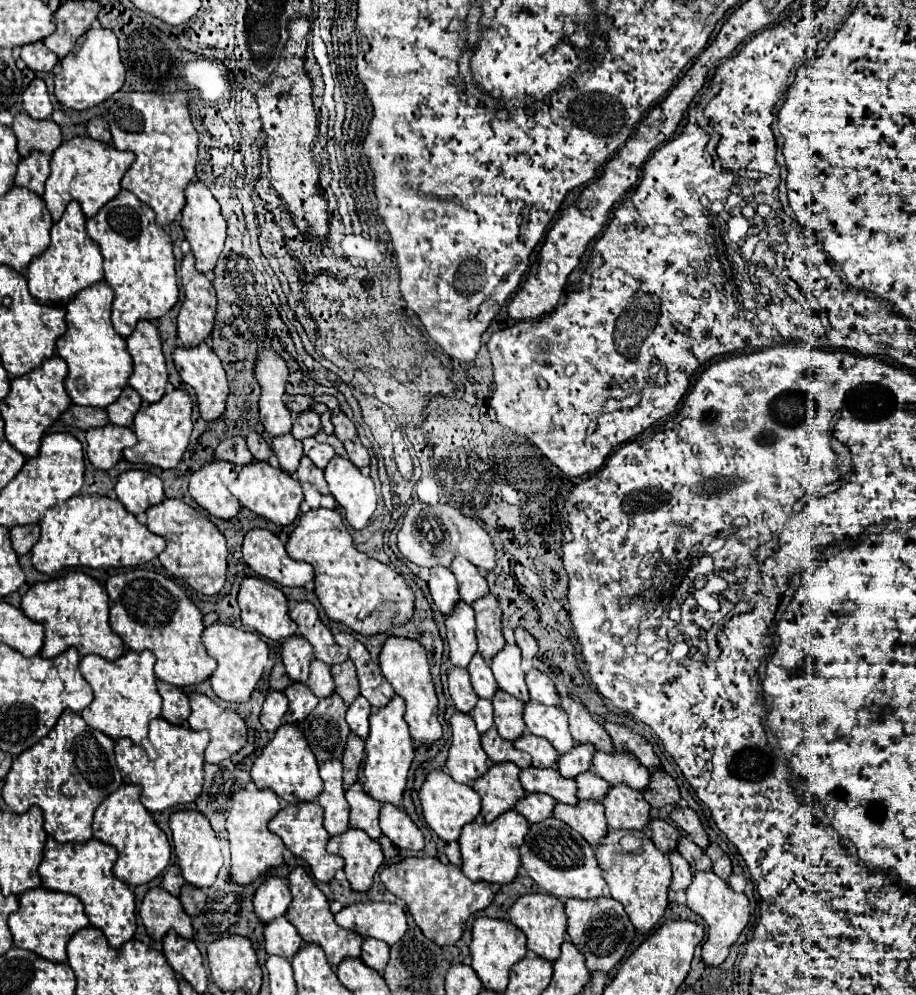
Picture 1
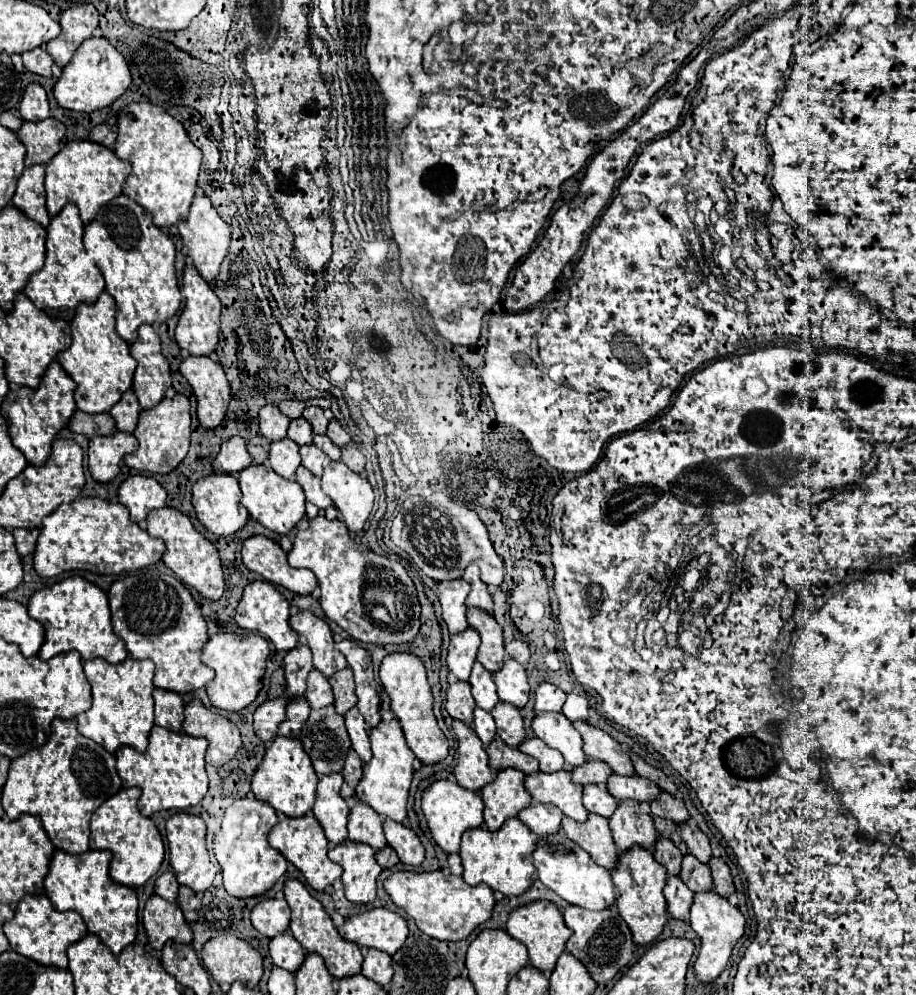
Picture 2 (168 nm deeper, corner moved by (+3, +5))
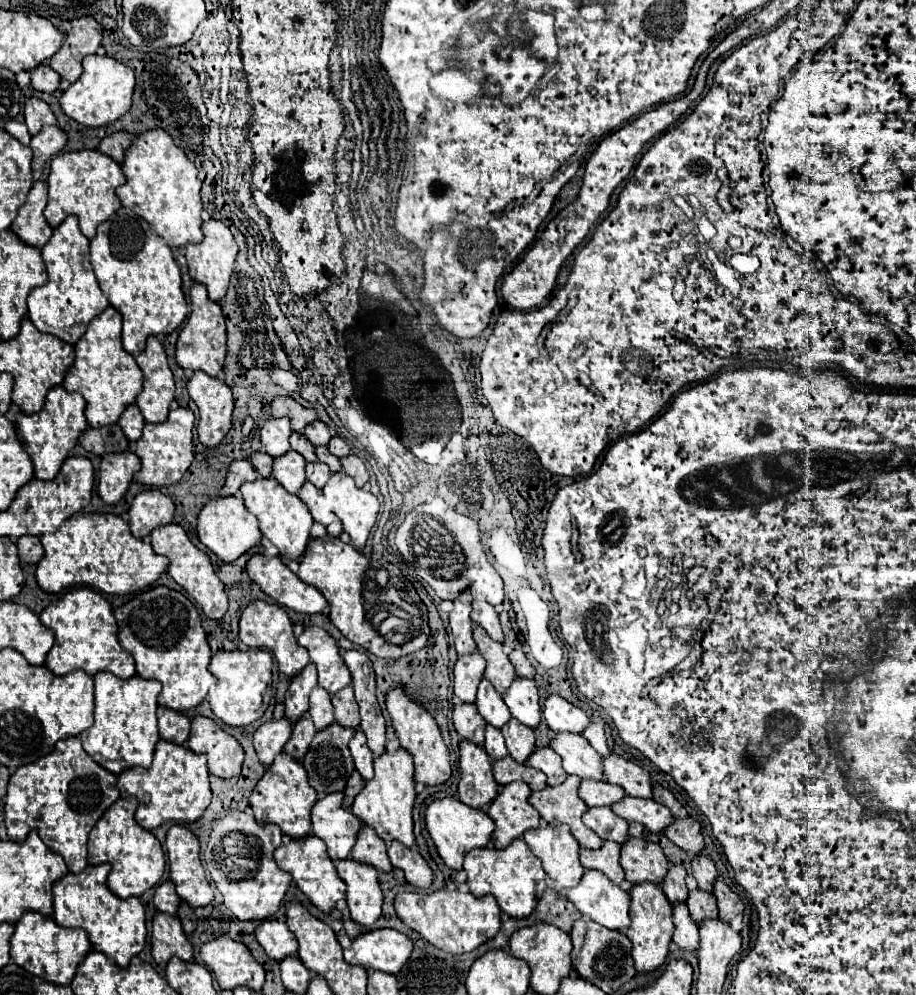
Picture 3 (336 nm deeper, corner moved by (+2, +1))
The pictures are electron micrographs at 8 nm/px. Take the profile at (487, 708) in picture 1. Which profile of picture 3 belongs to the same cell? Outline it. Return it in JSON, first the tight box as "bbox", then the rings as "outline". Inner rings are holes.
{"bbox":[484,726,508,760],"outline":[[[486,726],[484,748],[486,748],[486,752],[488,752],[488,756],[492,760],[500,760],[500,758],[508,756],[508,750],[506,750],[506,744],[504,744],[504,736],[498,730],[494,730],[494,726]]]}

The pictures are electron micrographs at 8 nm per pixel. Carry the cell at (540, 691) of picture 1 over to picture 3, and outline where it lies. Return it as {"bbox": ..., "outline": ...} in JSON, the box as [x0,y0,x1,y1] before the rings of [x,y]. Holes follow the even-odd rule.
{"bbox":[544,694,588,734],"outline":[[[552,694],[544,704],[544,720],[552,732],[572,732],[582,734],[588,726],[588,716],[584,710],[576,708],[568,700]]]}

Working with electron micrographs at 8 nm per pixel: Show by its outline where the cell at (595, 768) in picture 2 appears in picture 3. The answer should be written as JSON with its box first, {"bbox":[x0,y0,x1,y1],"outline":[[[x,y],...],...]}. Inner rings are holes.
{"bbox":[578,780,626,808],"outline":[[[582,780],[580,790],[578,790],[580,798],[588,804],[588,808],[600,808],[600,806],[612,806],[616,802],[620,802],[626,792],[620,786],[610,786],[608,782],[590,782],[590,780]]]}

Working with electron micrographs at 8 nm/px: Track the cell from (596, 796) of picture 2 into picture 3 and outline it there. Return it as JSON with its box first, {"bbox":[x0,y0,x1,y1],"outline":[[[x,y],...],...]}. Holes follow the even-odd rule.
{"bbox":[582,808,628,844],"outline":[[[598,808],[598,810],[588,810],[582,816],[582,822],[594,830],[602,840],[610,840],[616,844],[626,844],[628,840],[628,822],[622,822],[610,808]]]}

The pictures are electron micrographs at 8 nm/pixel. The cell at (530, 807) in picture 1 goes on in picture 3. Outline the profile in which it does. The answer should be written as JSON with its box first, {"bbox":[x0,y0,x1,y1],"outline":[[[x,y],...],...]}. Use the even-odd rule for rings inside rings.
{"bbox":[524,826,584,896],"outline":[[[540,826],[538,830],[530,830],[524,842],[532,850],[536,858],[540,858],[542,868],[548,878],[554,882],[552,890],[560,896],[572,886],[576,886],[584,876],[584,866],[578,860],[578,842],[570,838],[570,830],[566,826]]]}

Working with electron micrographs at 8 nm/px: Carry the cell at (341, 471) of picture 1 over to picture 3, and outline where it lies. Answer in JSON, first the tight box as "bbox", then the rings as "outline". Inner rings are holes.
{"bbox":[324,472,380,550],"outline":[[[344,472],[330,476],[328,484],[324,486],[324,496],[330,502],[332,512],[340,518],[350,542],[358,550],[364,550],[380,510],[378,498],[368,490],[356,488],[354,480]]]}

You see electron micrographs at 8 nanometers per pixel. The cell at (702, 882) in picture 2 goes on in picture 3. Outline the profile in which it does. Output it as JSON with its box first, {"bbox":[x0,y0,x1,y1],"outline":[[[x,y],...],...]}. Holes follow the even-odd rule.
{"bbox":[686,890,718,926],"outline":[[[690,890],[686,906],[696,926],[708,918],[718,918],[718,906],[714,894],[702,894],[702,890]]]}

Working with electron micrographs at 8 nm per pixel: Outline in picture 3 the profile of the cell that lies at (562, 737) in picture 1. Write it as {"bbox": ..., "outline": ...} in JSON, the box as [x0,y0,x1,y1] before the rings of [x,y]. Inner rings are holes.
{"bbox":[552,734,602,780],"outline":[[[556,734],[552,750],[560,754],[566,774],[602,780],[602,756],[580,734]]]}

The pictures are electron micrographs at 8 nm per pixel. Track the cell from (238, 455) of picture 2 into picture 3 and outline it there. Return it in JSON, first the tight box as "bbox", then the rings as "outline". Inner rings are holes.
{"bbox":[222,460,258,496],"outline":[[[234,460],[230,464],[226,484],[222,488],[222,496],[238,496],[240,486],[244,482],[254,482],[256,478],[258,478],[258,472],[252,468],[252,464],[248,460]]]}

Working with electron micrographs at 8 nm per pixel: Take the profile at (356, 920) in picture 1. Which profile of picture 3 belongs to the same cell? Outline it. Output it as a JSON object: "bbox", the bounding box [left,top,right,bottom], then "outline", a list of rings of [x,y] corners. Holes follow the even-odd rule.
{"bbox":[344,928,414,974],"outline":[[[384,928],[360,934],[352,940],[352,950],[344,950],[344,960],[366,970],[398,974],[412,954],[414,944],[396,930]]]}

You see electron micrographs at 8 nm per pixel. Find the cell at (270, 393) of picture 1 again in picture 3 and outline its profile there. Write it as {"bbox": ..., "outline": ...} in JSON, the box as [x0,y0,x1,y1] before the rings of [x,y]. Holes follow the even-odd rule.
{"bbox":[260,418,290,458],"outline":[[[270,418],[260,430],[260,440],[264,444],[266,454],[270,454],[272,458],[286,454],[290,450],[290,432],[290,422],[286,422],[286,418]]]}

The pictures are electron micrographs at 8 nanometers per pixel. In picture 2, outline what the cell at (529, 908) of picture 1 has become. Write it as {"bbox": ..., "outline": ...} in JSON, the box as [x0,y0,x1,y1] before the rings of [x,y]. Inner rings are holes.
{"bbox":[505,900,571,972],"outline":[[[535,900],[531,904],[525,904],[525,906],[519,906],[517,910],[513,910],[509,914],[505,930],[511,938],[515,938],[527,946],[531,966],[535,966],[543,972],[551,972],[555,968],[559,954],[565,950],[565,942],[571,936],[571,930],[565,926],[559,908],[553,902],[543,902],[543,900]]]}

